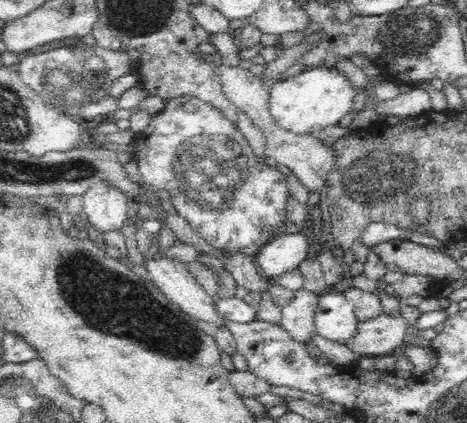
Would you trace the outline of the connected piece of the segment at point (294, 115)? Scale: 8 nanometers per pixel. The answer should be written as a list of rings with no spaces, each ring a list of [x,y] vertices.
[[[319,66],[306,69],[296,76],[279,80],[269,89],[269,112],[279,126],[293,133],[309,133],[337,125],[352,112],[354,96],[358,94],[352,81],[338,69]]]

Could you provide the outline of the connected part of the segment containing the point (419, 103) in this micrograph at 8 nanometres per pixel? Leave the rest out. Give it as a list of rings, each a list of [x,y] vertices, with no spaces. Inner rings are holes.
[[[418,85],[405,94],[396,96],[393,100],[379,101],[375,110],[378,115],[400,116],[400,118],[413,118],[423,116],[433,117],[432,102],[430,95],[425,89],[418,88]]]

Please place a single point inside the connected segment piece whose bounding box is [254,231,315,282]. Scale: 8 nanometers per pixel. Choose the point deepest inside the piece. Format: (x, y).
(286, 252)

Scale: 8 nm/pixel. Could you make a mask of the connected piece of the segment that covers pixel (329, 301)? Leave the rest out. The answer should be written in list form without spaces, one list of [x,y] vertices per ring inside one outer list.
[[[333,289],[319,297],[318,309],[315,315],[315,326],[318,335],[332,342],[338,342],[341,345],[346,344],[348,340],[354,340],[359,332],[359,321],[355,315],[354,306],[343,293],[336,293]]]

